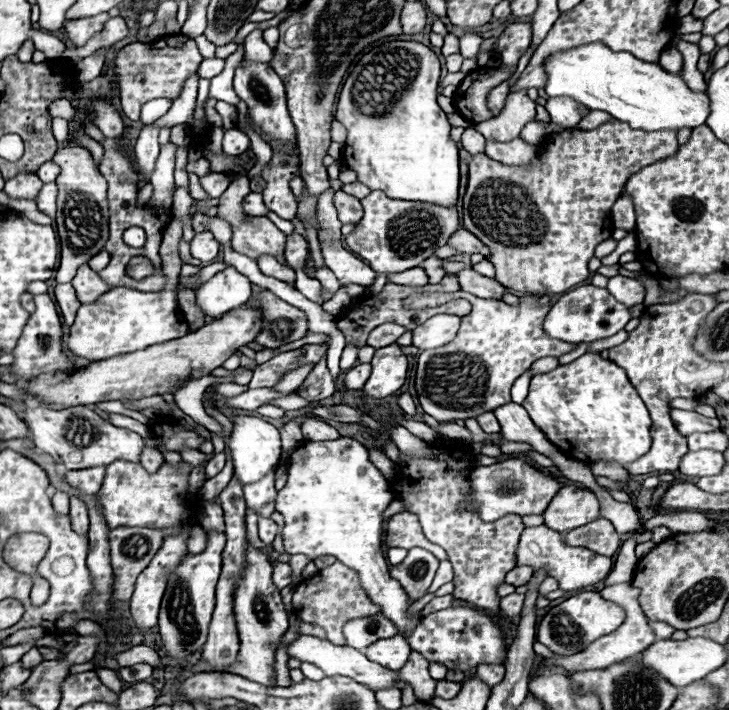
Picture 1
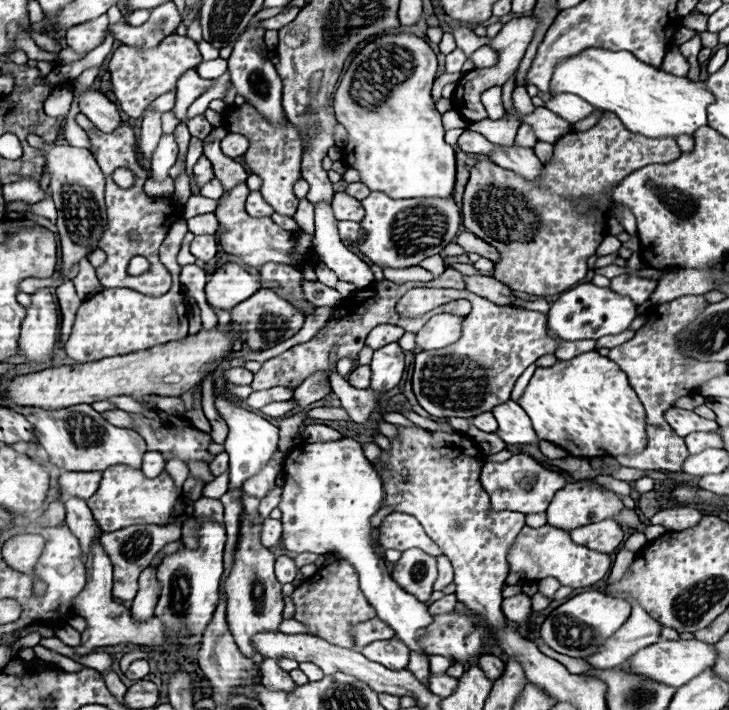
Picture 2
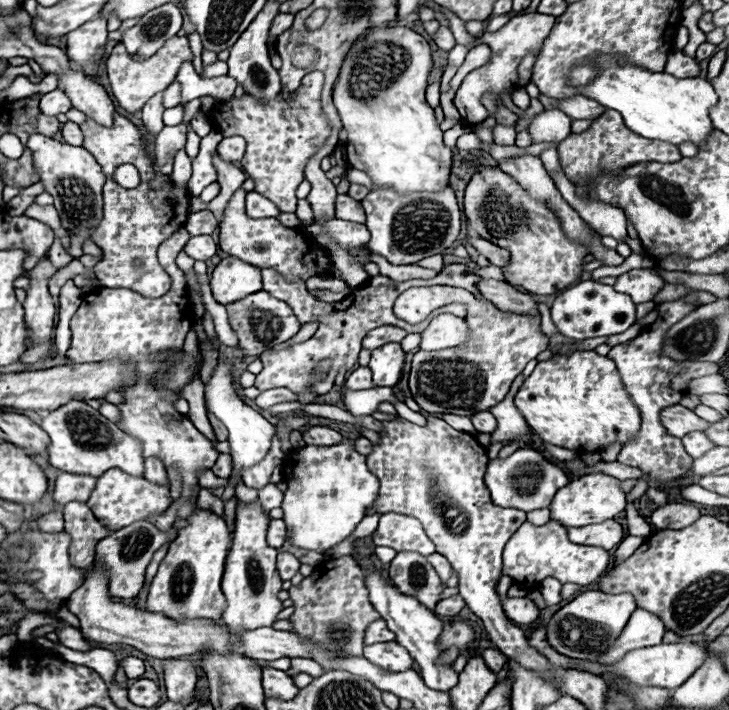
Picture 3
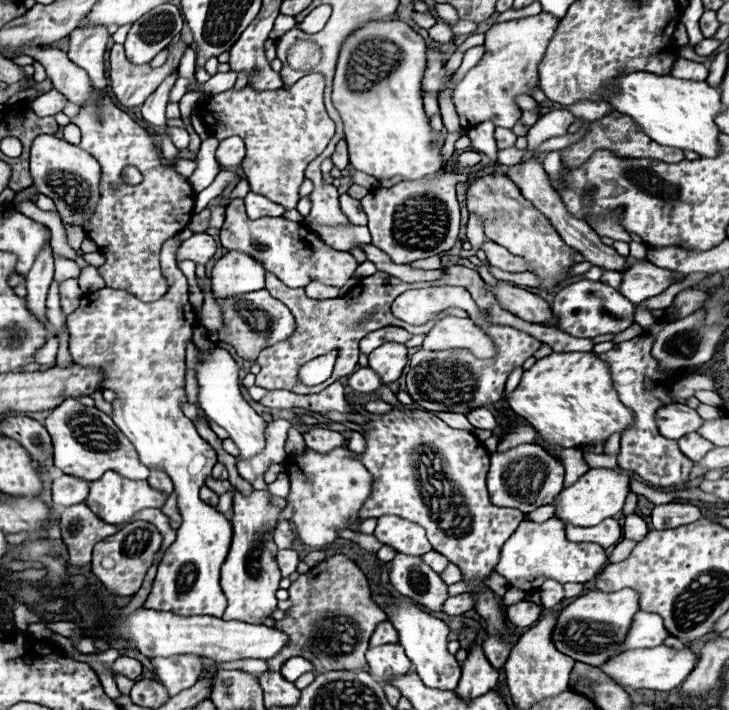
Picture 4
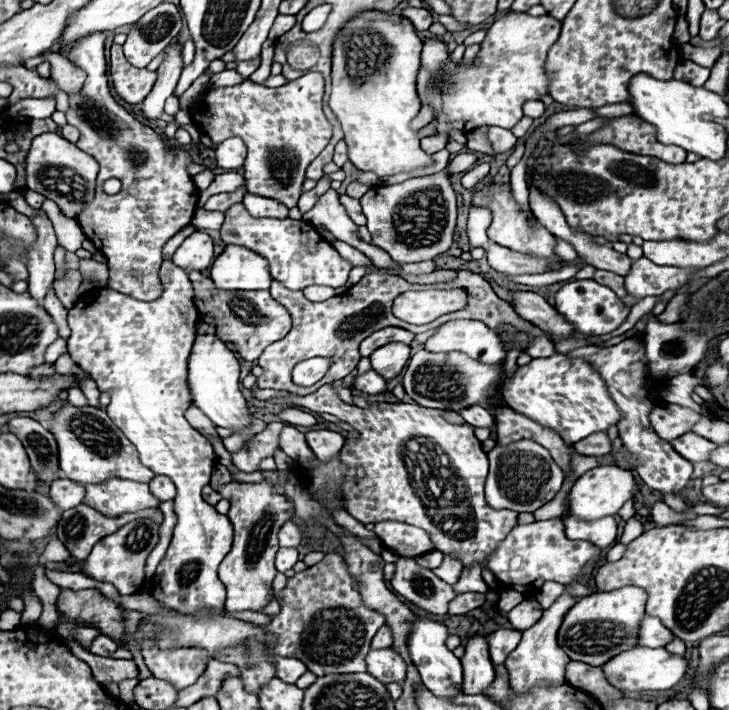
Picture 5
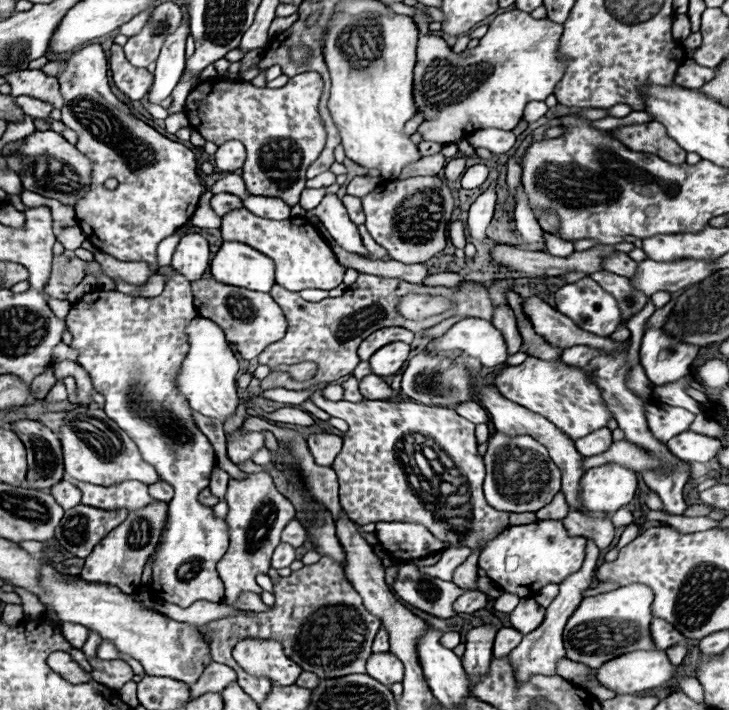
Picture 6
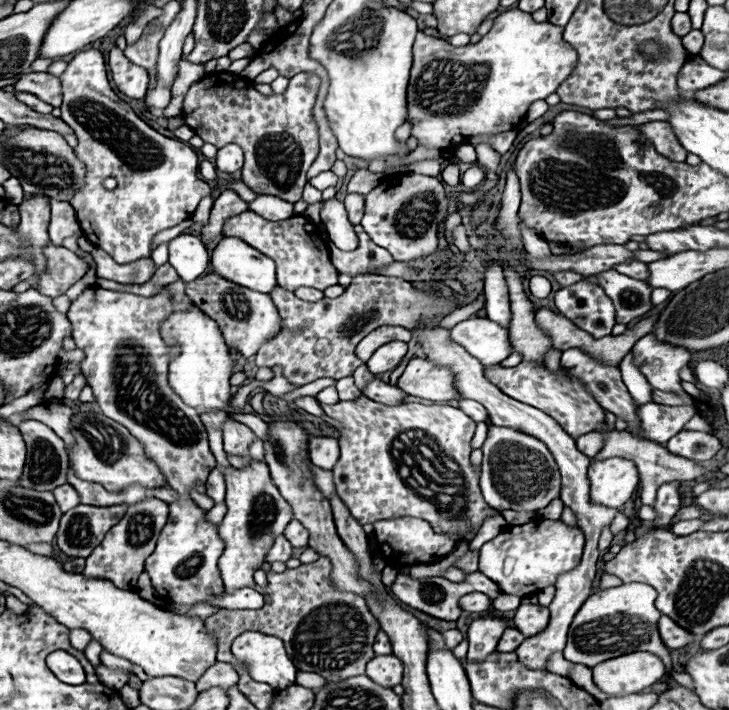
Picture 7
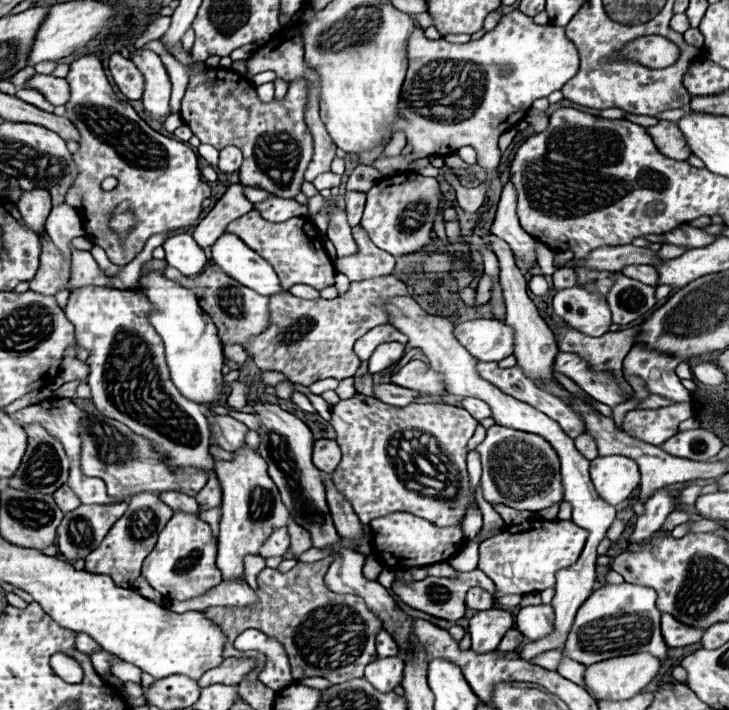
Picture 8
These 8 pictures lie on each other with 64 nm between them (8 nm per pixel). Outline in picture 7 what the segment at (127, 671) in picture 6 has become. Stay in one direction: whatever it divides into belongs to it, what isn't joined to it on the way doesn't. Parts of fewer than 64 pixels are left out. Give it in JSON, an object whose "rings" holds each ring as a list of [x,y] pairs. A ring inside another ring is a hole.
{"rings":[[[102,666],[102,672],[100,672],[98,678],[102,678],[100,682],[102,682],[104,686],[120,690],[120,688],[128,682],[130,676],[128,676],[124,670],[112,670],[112,668],[108,668],[108,666]]]}

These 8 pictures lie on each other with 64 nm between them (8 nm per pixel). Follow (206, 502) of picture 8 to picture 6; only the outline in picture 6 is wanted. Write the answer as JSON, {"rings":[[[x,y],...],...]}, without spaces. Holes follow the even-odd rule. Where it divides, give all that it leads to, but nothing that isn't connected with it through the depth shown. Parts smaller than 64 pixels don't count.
{"rings":[[[214,468],[214,472],[212,472],[212,478],[210,478],[210,490],[212,490],[212,494],[214,496],[218,496],[220,500],[224,500],[224,492],[226,492],[226,486],[228,486],[228,480],[230,480],[230,476],[228,476],[228,472],[224,472],[222,468]]]}

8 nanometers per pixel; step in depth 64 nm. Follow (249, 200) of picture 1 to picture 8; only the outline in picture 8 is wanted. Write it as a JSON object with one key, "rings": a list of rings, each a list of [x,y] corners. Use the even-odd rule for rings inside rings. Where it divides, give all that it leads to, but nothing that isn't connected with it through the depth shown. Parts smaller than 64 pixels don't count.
{"rings":[[[266,198],[264,202],[254,204],[254,208],[262,214],[262,218],[270,222],[284,222],[296,216],[306,216],[308,206],[300,206],[296,200],[284,200],[284,198]]]}

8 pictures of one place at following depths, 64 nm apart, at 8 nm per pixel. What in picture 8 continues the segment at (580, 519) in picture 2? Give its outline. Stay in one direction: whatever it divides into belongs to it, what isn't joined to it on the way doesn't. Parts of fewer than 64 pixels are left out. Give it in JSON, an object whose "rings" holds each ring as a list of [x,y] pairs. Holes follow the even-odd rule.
{"rings":[[[598,456],[590,462],[590,476],[596,494],[612,504],[622,504],[640,484],[638,464],[626,456]]]}

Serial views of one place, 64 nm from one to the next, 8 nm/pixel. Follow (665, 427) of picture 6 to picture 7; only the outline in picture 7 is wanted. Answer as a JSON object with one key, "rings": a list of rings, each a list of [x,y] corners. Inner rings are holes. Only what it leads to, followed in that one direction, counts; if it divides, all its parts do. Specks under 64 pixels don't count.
{"rings":[[[654,402],[640,406],[638,412],[646,438],[658,444],[666,444],[672,436],[682,432],[694,414],[690,406],[664,406]]]}

